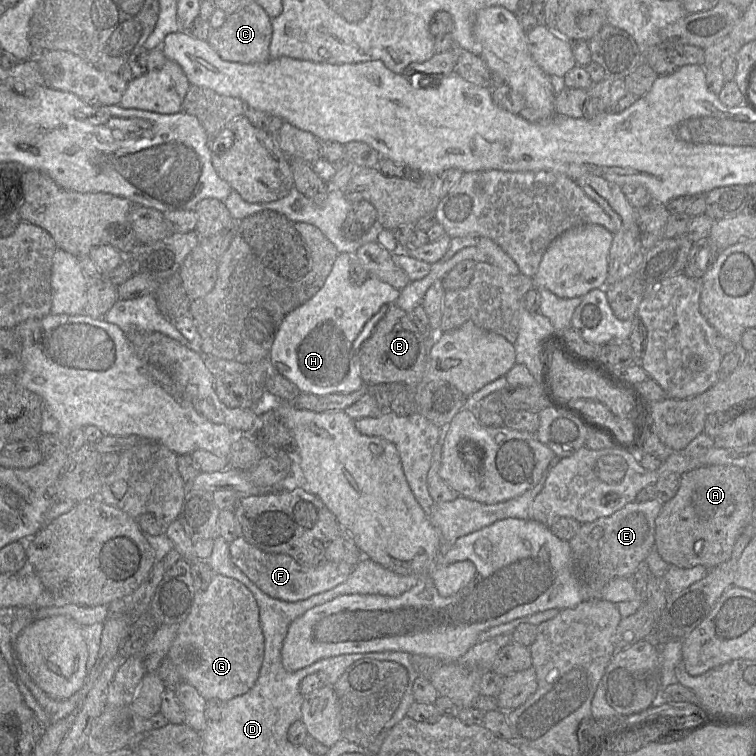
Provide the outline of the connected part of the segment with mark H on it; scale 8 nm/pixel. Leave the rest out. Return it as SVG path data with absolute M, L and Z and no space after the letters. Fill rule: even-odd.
M338 254L323 287L285 317L272 344L268 360L302 393L348 394L363 388L359 349L355 351L353 343L381 307L395 304L400 295L400 290L375 276L355 283L361 277L352 277L351 264L350 254Z

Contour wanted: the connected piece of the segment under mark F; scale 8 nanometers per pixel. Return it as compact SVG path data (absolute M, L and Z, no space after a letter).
M243 536L229 543L229 553L233 563L264 593L272 598L287 602L305 600L333 589L345 582L356 568L346 562L327 562L318 567L299 564L285 554L265 552L245 540Z

